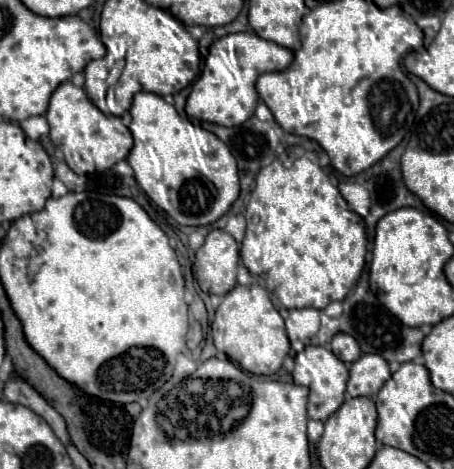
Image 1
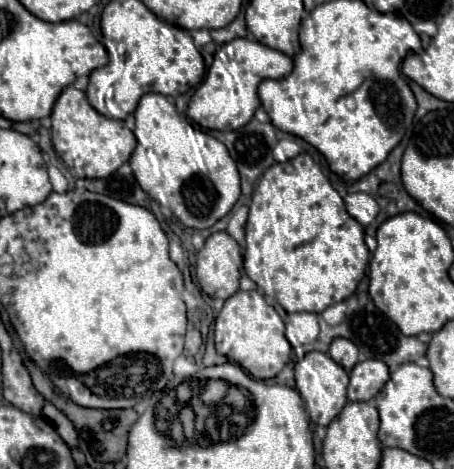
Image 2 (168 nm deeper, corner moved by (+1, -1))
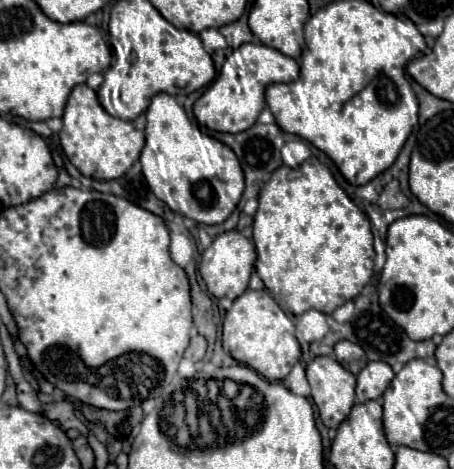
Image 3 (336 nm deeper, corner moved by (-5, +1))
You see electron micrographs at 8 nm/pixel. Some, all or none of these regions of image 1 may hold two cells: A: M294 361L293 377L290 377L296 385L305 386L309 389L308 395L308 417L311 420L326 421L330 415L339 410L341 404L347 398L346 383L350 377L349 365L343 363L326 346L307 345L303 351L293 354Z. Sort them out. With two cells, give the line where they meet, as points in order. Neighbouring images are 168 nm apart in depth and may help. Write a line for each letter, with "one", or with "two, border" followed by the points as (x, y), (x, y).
A: one

